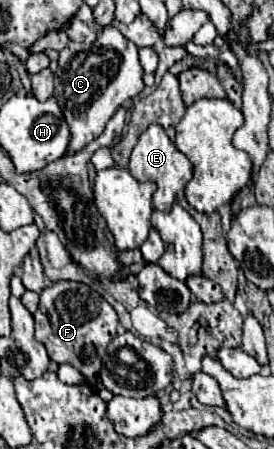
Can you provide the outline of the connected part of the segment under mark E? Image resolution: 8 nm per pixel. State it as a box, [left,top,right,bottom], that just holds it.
[128,124,192,212]

